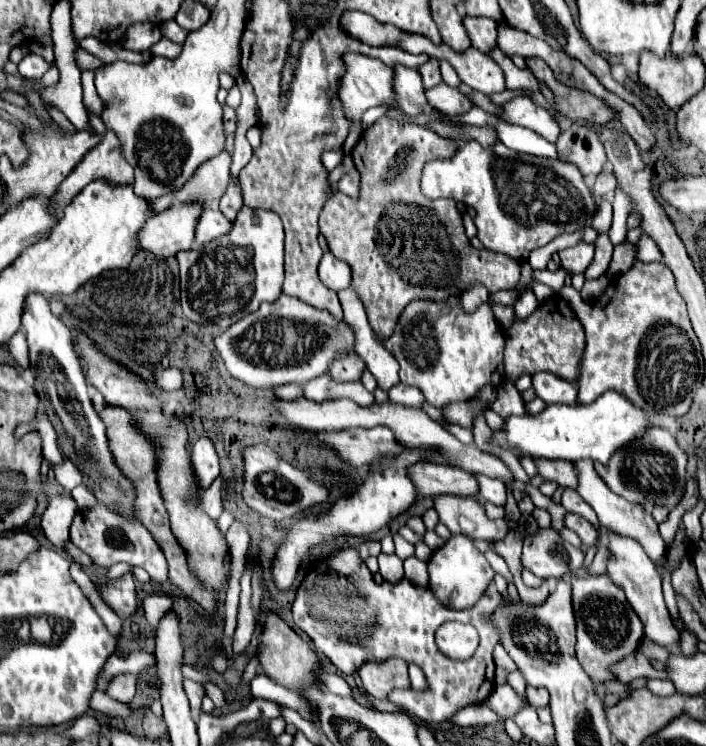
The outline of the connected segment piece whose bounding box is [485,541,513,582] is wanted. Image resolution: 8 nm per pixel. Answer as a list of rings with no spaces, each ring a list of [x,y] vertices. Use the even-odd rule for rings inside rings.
[[[488,541],[489,550],[485,553],[486,559],[488,560],[489,564],[493,568],[493,570],[502,575],[508,582],[513,581],[513,577],[511,572],[509,571],[508,565],[506,564],[505,560],[495,553],[494,541]]]

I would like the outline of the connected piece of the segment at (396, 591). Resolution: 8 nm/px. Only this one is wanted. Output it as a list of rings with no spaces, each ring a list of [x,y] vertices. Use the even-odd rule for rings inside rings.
[[[345,548],[311,568],[297,590],[293,620],[295,626],[311,638],[317,652],[325,654],[345,676],[361,668],[363,660],[387,660],[387,656],[403,658],[405,662],[421,666],[431,688],[418,693],[394,689],[388,700],[405,712],[411,712],[419,722],[437,726],[461,708],[483,702],[495,686],[493,648],[499,636],[495,636],[495,628],[485,622],[485,616],[499,604],[503,604],[503,598],[493,582],[481,594],[477,604],[465,610],[453,610],[441,604],[429,586],[417,586],[407,578],[392,585],[375,584],[369,568],[359,560],[357,550]],[[449,620],[471,624],[479,632],[479,648],[471,658],[453,660],[437,648],[435,630]]]

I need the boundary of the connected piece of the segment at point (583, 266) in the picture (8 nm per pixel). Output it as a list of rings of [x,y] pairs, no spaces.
[[[579,242],[573,248],[565,248],[565,250],[559,252],[561,268],[567,270],[567,274],[571,274],[571,276],[583,274],[593,260],[593,252],[595,252],[595,246],[593,244],[583,244],[583,242]]]

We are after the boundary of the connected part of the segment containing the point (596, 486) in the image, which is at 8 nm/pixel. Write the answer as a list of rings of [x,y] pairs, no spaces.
[[[581,460],[575,468],[579,468],[579,488],[577,488],[577,492],[597,512],[599,522],[601,522],[601,528],[605,528],[609,532],[615,532],[619,536],[635,538],[643,546],[643,550],[647,552],[647,556],[653,562],[661,562],[665,558],[665,554],[667,554],[667,546],[665,546],[663,538],[659,536],[657,522],[653,520],[653,516],[643,506],[631,504],[625,498],[621,498],[615,492],[611,492],[607,488],[607,484],[603,484],[603,480],[599,480],[599,476],[595,476],[595,468],[593,468],[591,460]]]

